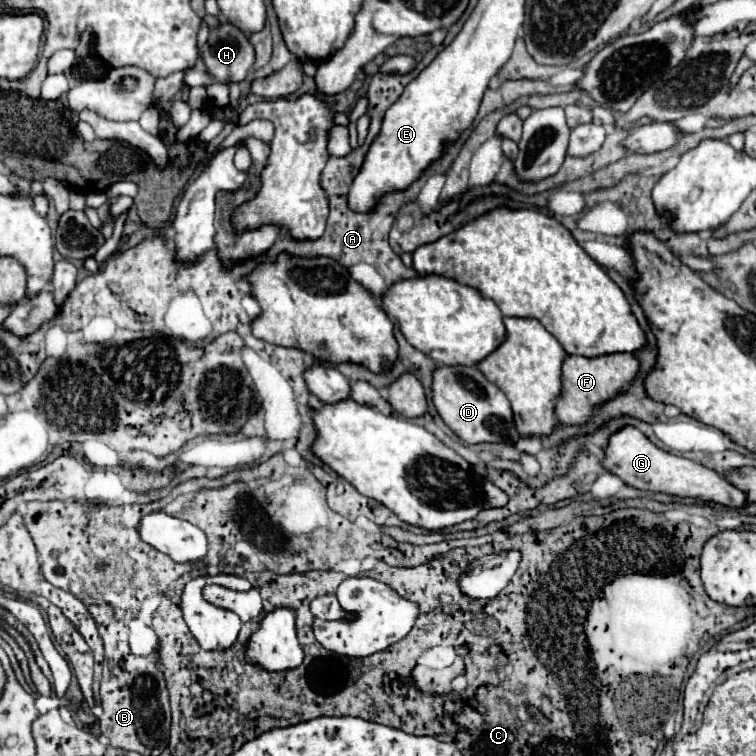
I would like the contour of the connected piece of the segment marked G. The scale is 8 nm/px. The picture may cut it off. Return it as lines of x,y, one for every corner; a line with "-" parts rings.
624,427
610,437
608,447
604,449
602,463
606,469
618,475
626,485
636,487
636,489
658,491
658,493
676,495
676,497
696,497
702,501
710,501
710,503
718,503
718,505
734,507
734,509
742,509
748,505
746,493
734,487
724,475
716,473
714,469
704,467
702,463
662,451
636,427

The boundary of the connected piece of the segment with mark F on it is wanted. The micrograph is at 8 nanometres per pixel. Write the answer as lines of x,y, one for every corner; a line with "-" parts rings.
614,353
614,355
602,355
602,357
578,357
572,355
564,361
562,367
562,379
564,389
560,399
556,401
556,417
564,425
584,425
592,419
594,407
600,403
606,403
614,399
616,395
622,395
630,389
632,381
636,379
640,371
640,361
632,353

